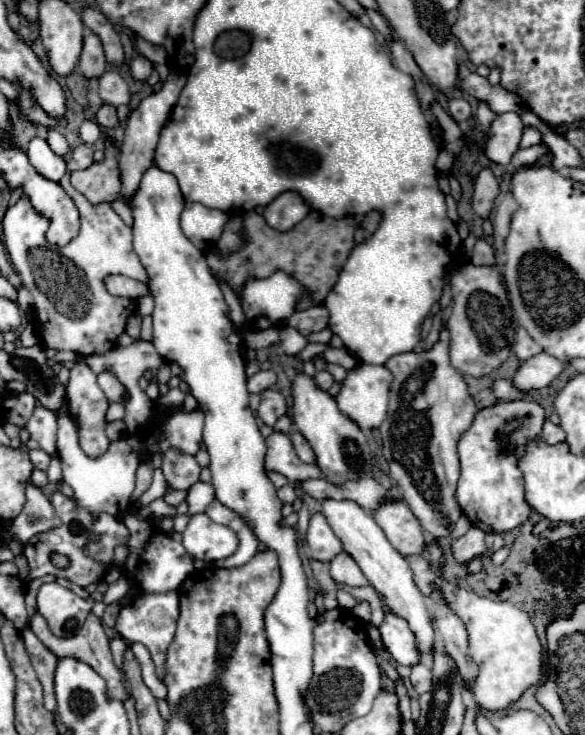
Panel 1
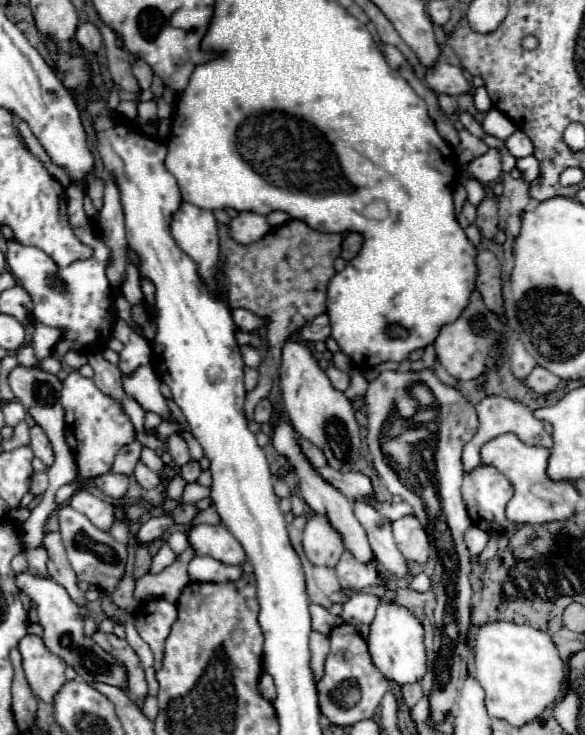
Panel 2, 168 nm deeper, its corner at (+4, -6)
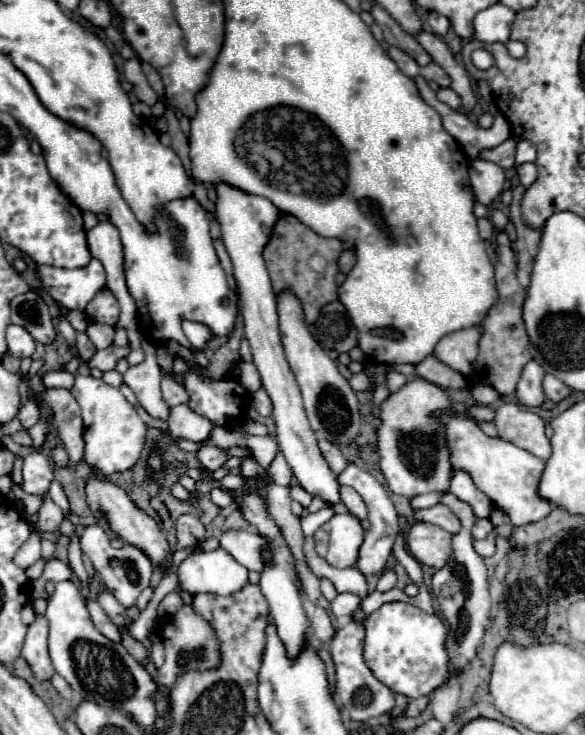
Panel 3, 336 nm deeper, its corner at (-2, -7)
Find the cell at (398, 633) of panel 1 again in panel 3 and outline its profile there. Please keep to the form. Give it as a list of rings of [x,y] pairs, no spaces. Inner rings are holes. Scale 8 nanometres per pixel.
[[[393,601],[371,613],[365,621],[365,629],[365,663],[371,667],[373,675],[391,691],[403,693],[407,697],[421,697],[431,693],[447,679],[447,629],[437,615],[427,615],[409,603]]]

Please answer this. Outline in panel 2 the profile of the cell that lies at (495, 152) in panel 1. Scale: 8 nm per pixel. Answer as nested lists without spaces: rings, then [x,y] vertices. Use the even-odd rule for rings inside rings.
[[[491,148],[487,154],[467,164],[467,174],[469,178],[479,180],[483,186],[487,186],[489,182],[495,182],[501,176],[501,156],[497,154],[495,148]]]

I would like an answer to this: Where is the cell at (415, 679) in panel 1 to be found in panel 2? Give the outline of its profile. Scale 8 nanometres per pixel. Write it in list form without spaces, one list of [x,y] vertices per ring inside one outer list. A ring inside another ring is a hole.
[[[407,684],[407,686],[401,686],[401,696],[405,700],[405,704],[409,708],[413,708],[417,704],[417,700],[423,696],[423,690],[421,690],[421,684]]]

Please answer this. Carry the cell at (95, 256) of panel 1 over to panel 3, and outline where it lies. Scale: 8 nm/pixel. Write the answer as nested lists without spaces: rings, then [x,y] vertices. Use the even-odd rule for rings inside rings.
[[[91,259],[91,263],[81,269],[39,265],[35,275],[41,281],[43,291],[61,307],[83,309],[105,287],[105,269],[99,259]]]

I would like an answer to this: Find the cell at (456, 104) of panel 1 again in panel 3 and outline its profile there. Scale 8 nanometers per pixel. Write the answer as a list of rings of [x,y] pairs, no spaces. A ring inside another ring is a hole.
[[[439,89],[437,91],[437,97],[443,103],[447,103],[451,109],[459,109],[459,105],[461,105],[461,99],[459,99],[459,95],[453,89]]]

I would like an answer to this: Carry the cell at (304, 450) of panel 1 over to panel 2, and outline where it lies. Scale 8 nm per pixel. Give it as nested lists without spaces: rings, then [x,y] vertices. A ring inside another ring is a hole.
[[[299,438],[299,446],[301,446],[301,450],[305,452],[305,456],[309,458],[309,462],[311,462],[315,468],[321,468],[321,466],[325,466],[325,464],[327,464],[325,454],[321,454],[321,450],[319,450],[317,446],[313,446],[309,440]]]

